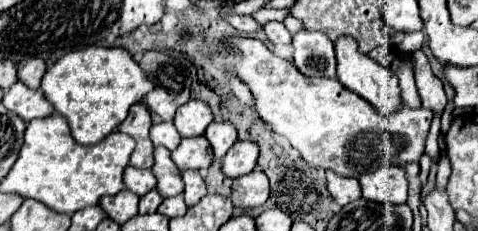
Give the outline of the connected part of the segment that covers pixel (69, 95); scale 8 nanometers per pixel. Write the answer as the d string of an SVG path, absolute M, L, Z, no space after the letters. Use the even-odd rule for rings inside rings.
M88 46L80 50L72 50L64 54L60 60L54 62L52 68L46 70L42 78L42 92L48 98L48 102L54 106L54 110L64 116L70 124L72 136L78 144L96 144L102 142L126 116L128 108L136 102L140 102L146 92L150 92L152 84L142 72L142 68L132 60L132 56L124 48L104 48L104 46Z

